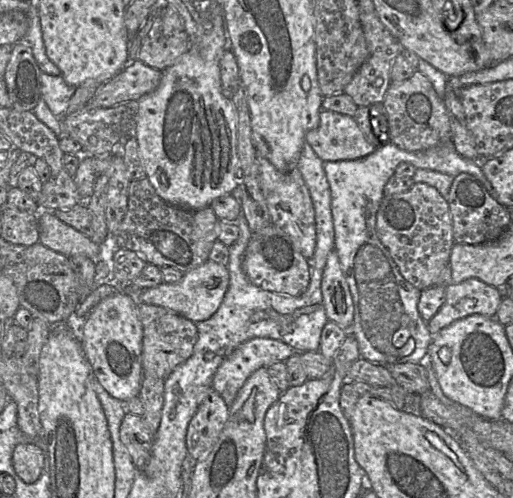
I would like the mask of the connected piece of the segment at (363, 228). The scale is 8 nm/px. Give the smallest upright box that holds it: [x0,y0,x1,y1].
[324,140,496,366]

